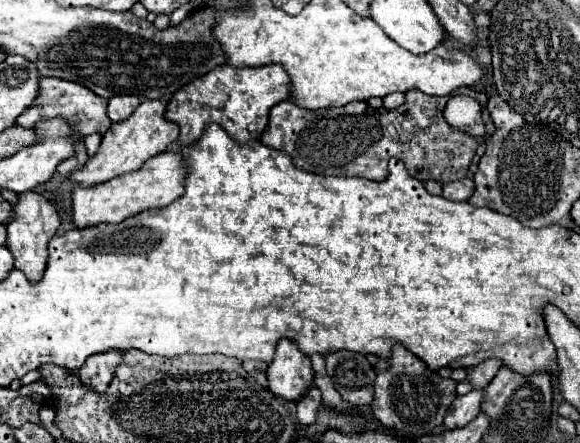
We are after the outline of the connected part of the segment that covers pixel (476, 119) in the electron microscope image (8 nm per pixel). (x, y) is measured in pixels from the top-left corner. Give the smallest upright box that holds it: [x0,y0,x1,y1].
[443,96,483,132]

